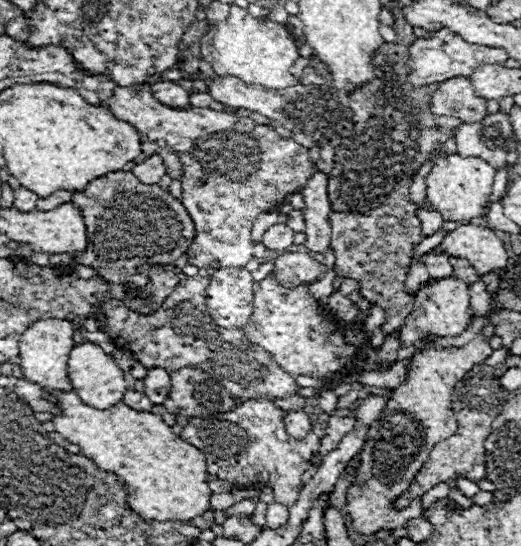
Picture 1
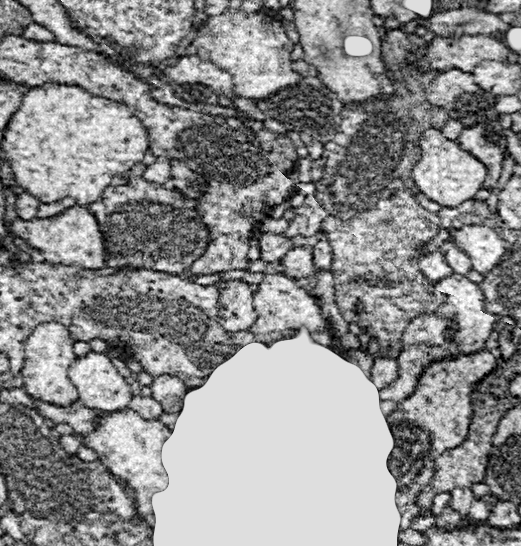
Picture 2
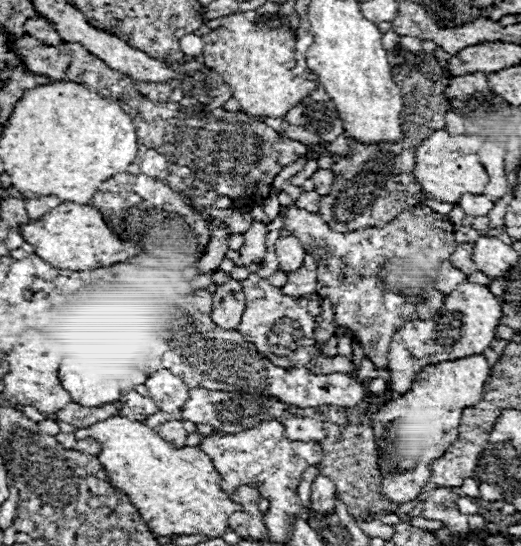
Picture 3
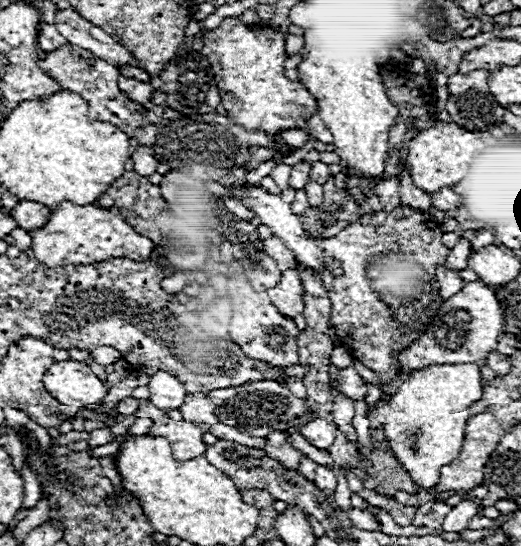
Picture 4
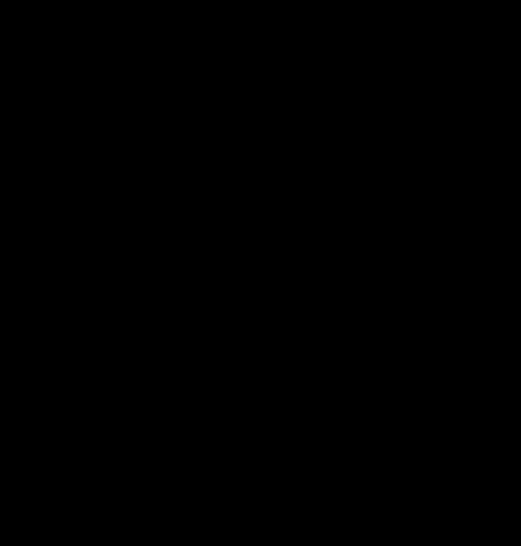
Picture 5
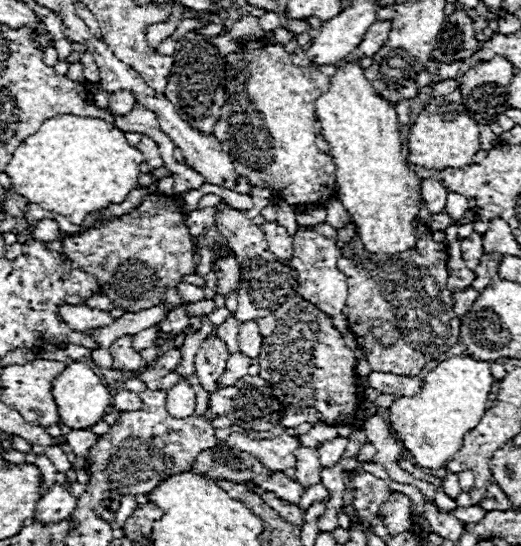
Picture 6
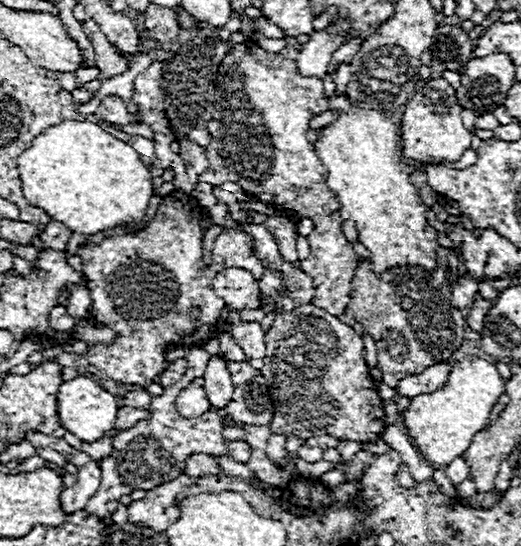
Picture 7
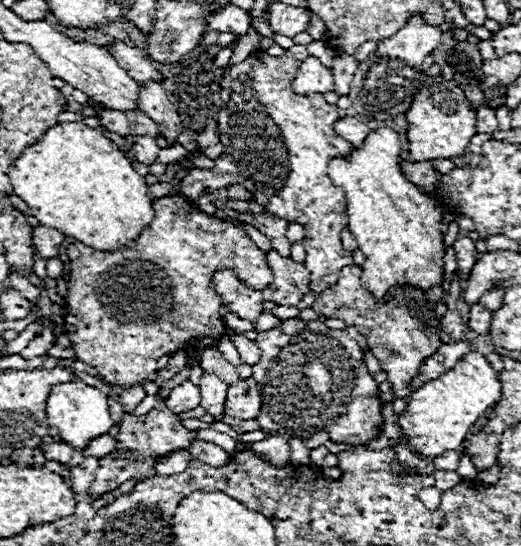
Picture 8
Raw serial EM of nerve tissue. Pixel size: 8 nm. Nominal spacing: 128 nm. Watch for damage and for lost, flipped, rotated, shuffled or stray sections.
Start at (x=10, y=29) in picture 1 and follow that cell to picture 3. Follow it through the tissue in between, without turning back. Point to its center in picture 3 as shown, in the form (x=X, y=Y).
(x=37, y=27)

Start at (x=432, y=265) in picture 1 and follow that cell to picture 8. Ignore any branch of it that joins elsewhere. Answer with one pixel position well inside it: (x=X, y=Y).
(x=480, y=319)

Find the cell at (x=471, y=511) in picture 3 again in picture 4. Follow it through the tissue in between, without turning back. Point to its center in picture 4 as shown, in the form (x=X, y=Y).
(x=458, y=519)

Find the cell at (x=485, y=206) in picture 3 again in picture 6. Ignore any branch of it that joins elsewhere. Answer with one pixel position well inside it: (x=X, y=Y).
(x=434, y=193)

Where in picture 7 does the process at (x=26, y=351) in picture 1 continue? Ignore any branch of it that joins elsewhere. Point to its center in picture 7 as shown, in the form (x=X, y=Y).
(x=26, y=403)

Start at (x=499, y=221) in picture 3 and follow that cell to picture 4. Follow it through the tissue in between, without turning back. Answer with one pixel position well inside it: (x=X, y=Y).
(x=483, y=238)

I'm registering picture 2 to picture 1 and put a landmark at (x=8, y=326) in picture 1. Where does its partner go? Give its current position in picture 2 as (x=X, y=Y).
(x=15, y=331)

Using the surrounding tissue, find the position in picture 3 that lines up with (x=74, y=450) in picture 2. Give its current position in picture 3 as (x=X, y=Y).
(x=67, y=445)

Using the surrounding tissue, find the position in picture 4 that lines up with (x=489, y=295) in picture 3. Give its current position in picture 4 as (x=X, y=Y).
(x=480, y=295)

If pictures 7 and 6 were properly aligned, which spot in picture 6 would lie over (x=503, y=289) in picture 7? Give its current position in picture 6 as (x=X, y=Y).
(x=495, y=287)

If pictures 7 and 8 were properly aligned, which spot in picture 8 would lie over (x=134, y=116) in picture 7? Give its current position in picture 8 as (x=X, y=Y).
(x=142, y=118)

